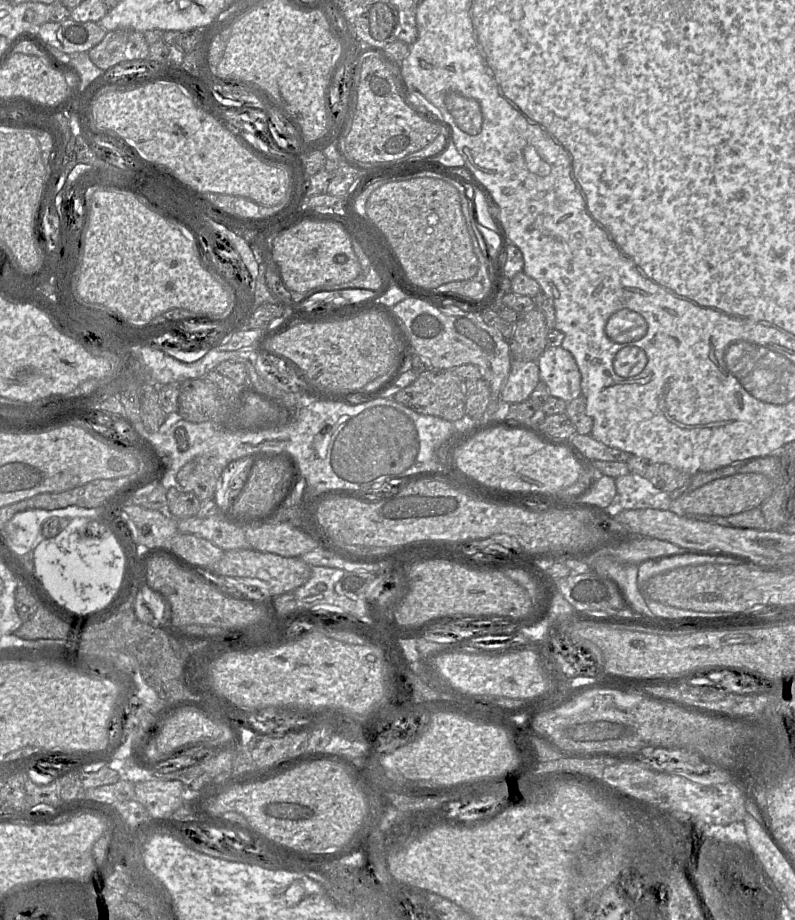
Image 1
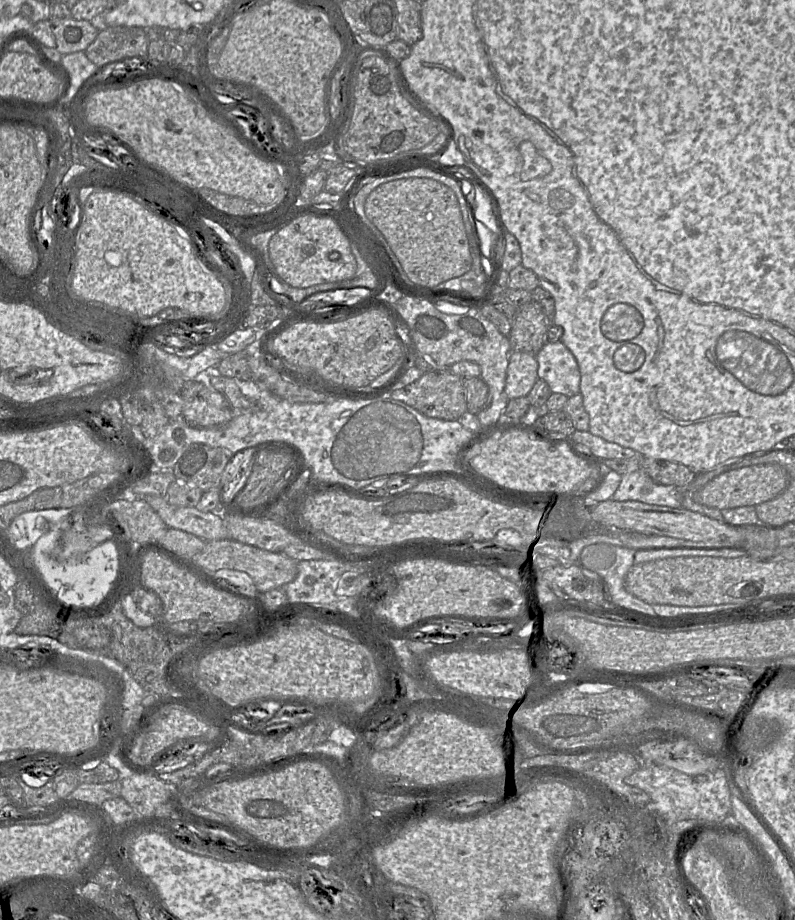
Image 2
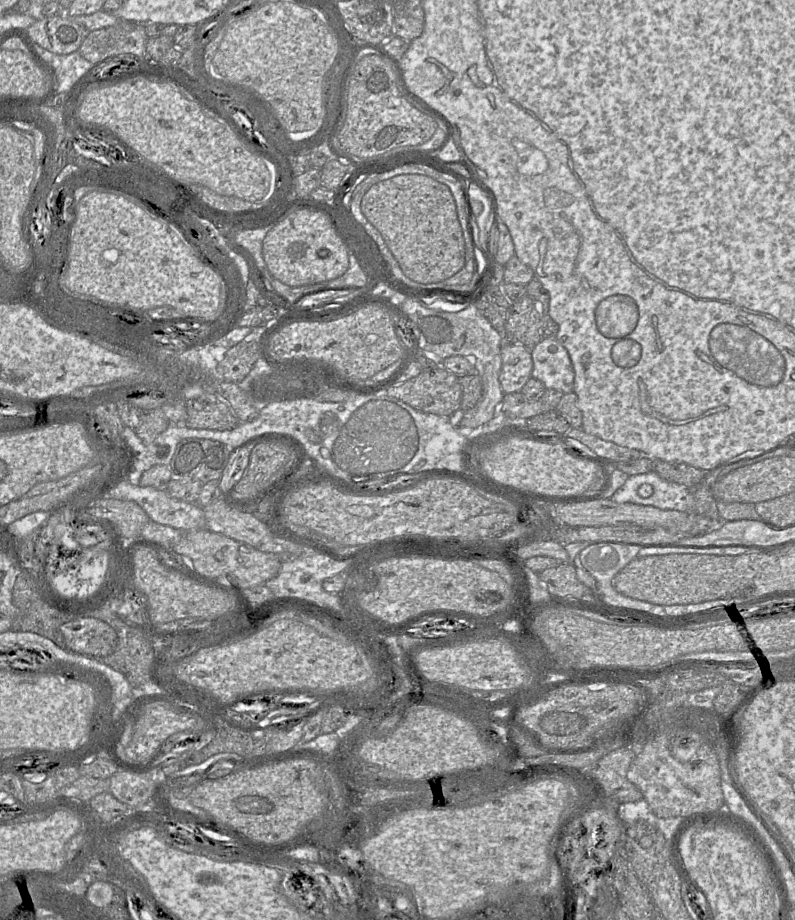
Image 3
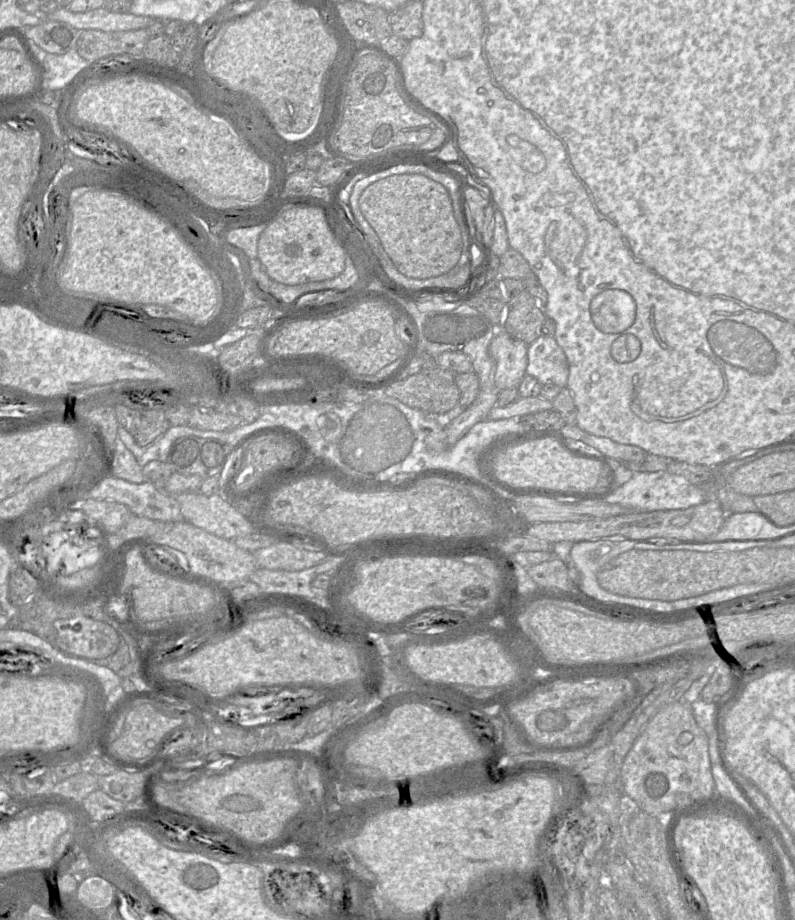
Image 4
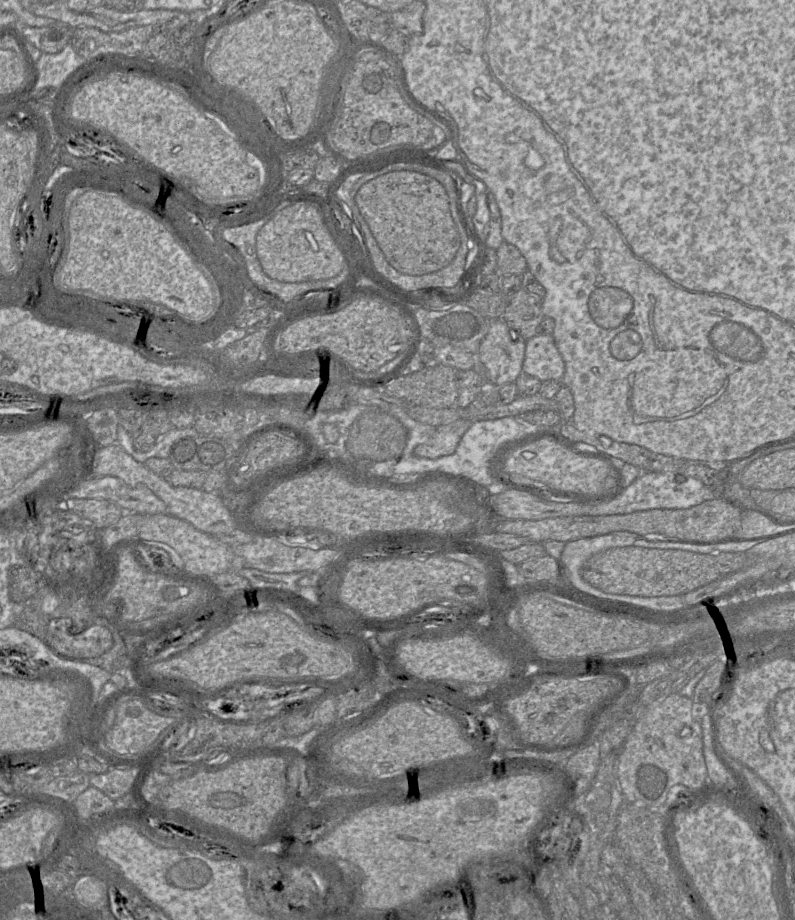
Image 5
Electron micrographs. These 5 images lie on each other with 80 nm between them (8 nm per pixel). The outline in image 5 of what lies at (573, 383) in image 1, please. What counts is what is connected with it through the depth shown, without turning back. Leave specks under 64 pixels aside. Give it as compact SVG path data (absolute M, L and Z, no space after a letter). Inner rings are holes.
M536 335L526 340L522 372L542 382L561 381L565 363L552 335Z

